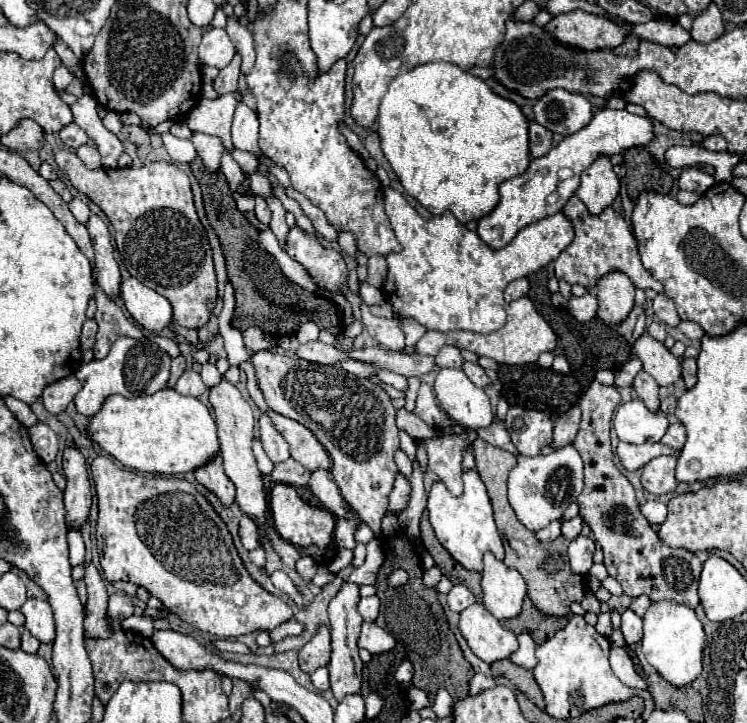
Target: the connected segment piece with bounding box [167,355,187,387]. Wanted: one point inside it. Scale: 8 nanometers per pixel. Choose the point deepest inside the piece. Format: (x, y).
(178, 367)

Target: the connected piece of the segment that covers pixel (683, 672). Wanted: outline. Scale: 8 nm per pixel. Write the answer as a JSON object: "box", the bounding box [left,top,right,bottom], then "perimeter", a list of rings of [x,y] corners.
{"box":[641,601,705,687],"perimeter":[[[657,601],[651,603],[643,617],[643,639],[641,639],[641,651],[645,653],[649,665],[673,687],[685,687],[693,683],[701,667],[703,657],[703,645],[705,645],[705,633],[703,625],[697,619],[695,611],[687,605],[679,605],[675,601]]]}

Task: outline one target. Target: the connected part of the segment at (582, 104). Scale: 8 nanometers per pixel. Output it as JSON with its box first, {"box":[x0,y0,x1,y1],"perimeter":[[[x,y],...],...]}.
{"box":[533,89,591,135],"perimeter":[[[551,89],[533,105],[535,121],[553,133],[573,135],[583,129],[591,117],[591,103],[581,93]]]}

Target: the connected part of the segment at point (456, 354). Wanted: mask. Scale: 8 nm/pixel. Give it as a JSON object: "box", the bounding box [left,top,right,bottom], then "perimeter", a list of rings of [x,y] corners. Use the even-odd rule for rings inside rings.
{"box":[435,347,465,369],"perimeter":[[[443,347],[439,351],[439,355],[435,357],[435,361],[437,361],[437,367],[455,367],[455,369],[461,369],[465,363],[465,359],[457,347]]]}

